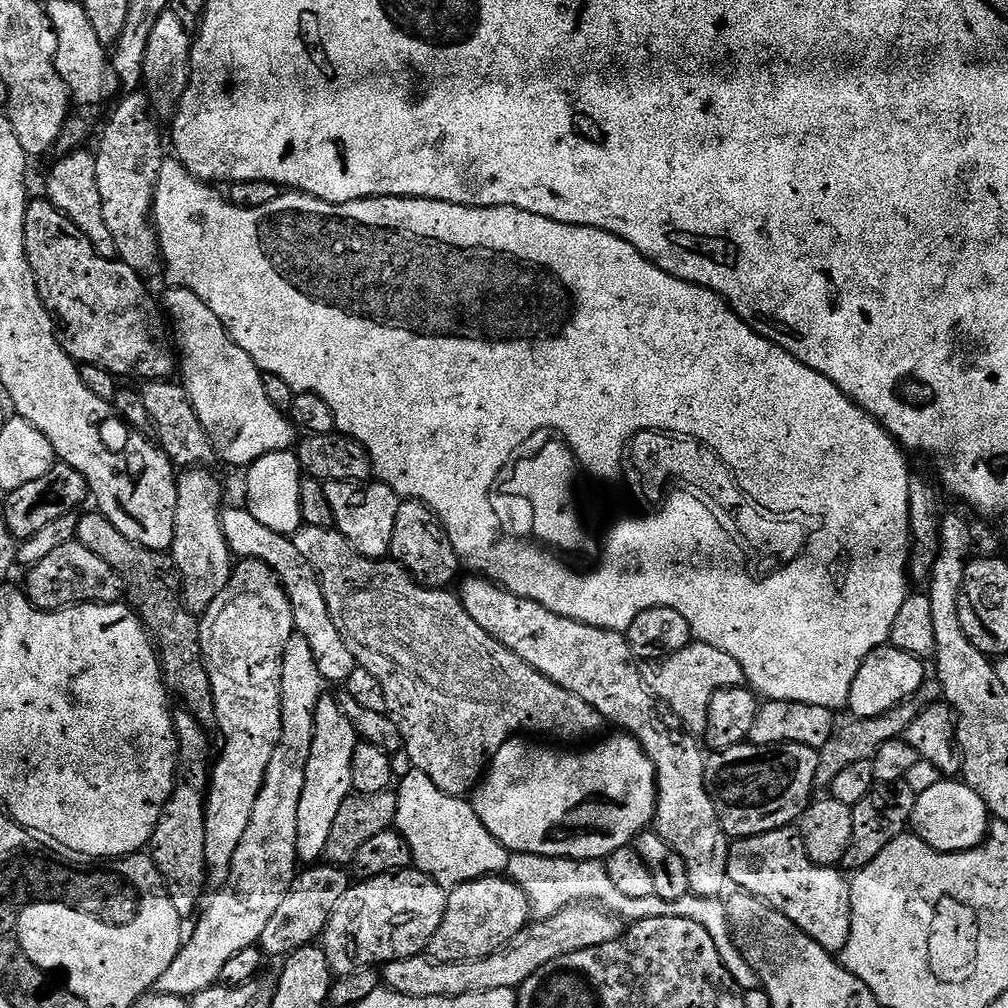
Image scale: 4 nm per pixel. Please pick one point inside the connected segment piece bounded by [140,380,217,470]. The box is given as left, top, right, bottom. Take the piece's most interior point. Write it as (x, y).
(179, 432)

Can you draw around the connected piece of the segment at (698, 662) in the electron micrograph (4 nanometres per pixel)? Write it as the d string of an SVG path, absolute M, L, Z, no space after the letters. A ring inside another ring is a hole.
M699 642L687 644L685 648L678 650L678 654L668 656L657 668L660 669L657 670L656 677L650 680L650 684L659 703L665 709L668 707L681 720L679 723L692 734L703 733L710 698L714 698L718 690L739 688L745 683L742 666L738 666L738 662L730 658L730 654Z

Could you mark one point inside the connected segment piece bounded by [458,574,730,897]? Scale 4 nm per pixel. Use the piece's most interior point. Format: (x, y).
(597, 664)

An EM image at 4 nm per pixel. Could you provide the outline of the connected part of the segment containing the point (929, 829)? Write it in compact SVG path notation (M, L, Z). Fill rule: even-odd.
M942 778L917 795L910 825L916 836L940 853L965 852L966 849L981 847L987 839L989 827L990 813L982 798L968 784L956 778Z

